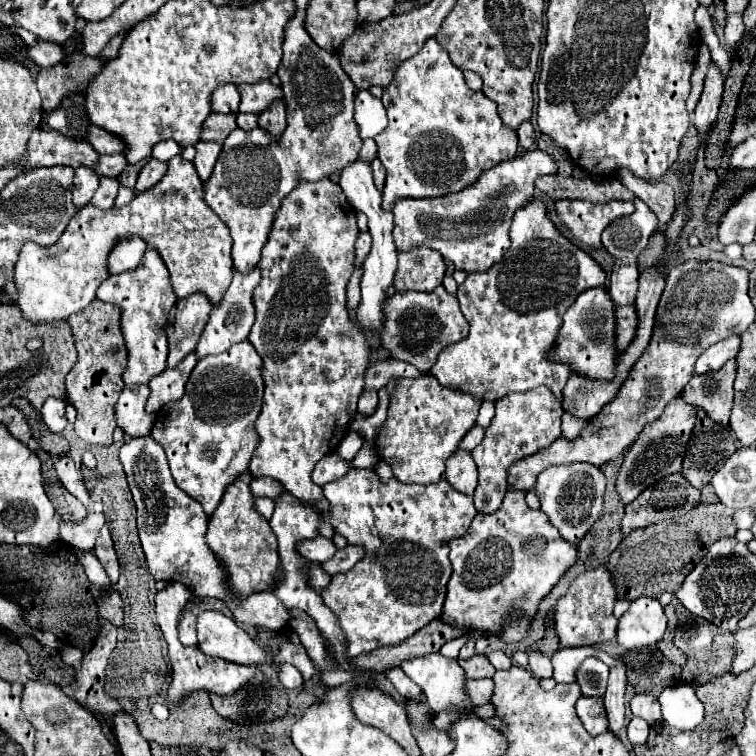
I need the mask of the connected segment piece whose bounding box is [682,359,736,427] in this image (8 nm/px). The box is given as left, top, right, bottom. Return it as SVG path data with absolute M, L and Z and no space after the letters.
M730 359L718 371L710 371L706 375L692 375L690 383L682 389L682 399L694 407L702 407L716 423L728 425L734 383L736 377L736 361Z

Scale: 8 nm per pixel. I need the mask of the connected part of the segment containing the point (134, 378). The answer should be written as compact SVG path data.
M148 249L140 267L134 271L126 271L120 275L110 275L106 281L100 283L96 297L106 303L114 303L120 307L120 327L128 347L128 365L122 373L126 385L134 383L148 383L152 377L160 375L166 367L168 343L166 343L166 315L178 301L174 295L174 287L168 277L168 269L162 263L160 255L154 249Z

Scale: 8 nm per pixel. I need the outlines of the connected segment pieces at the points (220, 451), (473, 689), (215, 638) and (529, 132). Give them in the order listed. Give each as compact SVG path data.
M240 341L238 345L230 347L222 355L212 355L212 357L202 357L188 383L186 383L186 393L180 401L172 401L166 407L158 411L156 423L152 427L152 437L162 445L166 451L168 463L172 477L176 485L190 493L192 499L196 499L206 515L212 515L216 509L218 501L222 499L224 491L228 485L232 485L238 477L242 477L248 471L250 457L254 449L258 447L258 433L254 429L254 421L260 415L262 407L262 395L264 395L264 379L262 379L262 359L256 353L254 345L250 341Z
M491 678L468 679L466 693L474 705L481 706L488 703L493 695L494 682Z
M218 611L198 615L198 647L208 657L254 665L268 659L266 651L234 619Z
M526 121L526 123L522 123L518 127L518 143L520 143L520 147L524 151L534 149L534 145L536 145L536 133L534 133L534 127L532 127L530 121Z

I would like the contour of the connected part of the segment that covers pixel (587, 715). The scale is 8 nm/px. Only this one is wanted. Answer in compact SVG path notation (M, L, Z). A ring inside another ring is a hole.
M580 697L576 703L576 713L580 721L584 723L584 729L590 735L600 735L608 729L606 723L606 711L604 711L604 699L590 699L590 697Z

